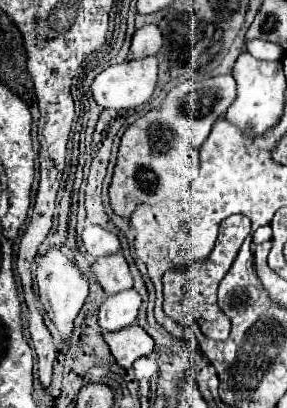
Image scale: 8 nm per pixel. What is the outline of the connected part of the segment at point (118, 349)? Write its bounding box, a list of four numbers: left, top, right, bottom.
[104,324,154,368]

